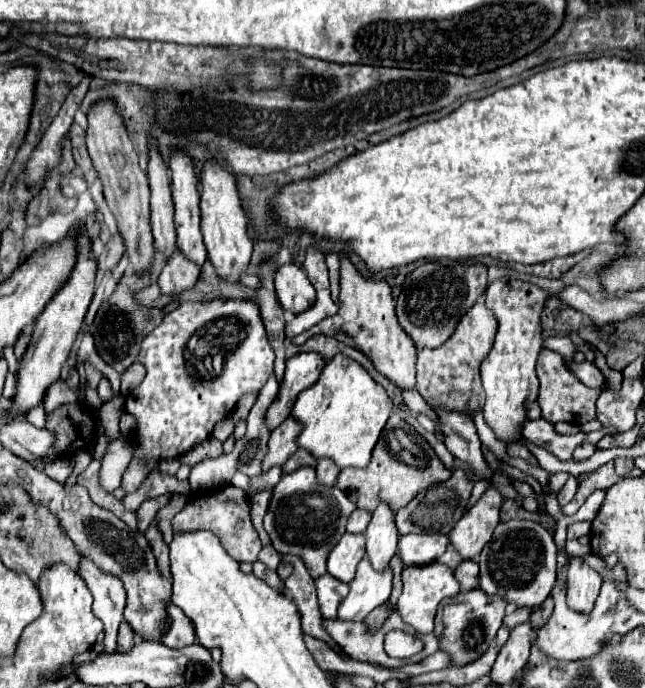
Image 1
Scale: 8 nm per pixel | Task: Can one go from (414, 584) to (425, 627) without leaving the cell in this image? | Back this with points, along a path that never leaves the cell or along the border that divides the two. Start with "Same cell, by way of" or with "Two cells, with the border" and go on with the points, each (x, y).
Same cell, by way of (418, 607)

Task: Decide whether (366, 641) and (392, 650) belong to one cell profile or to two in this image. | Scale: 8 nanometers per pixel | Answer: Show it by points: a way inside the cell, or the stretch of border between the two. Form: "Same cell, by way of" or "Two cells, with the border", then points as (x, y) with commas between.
Two cells, with the border (418, 636), (411, 636), (401, 630), (393, 630), (385, 636), (385, 651), (392, 658), (411, 658), (411, 656), (419, 654), (424, 648), (420, 636)

